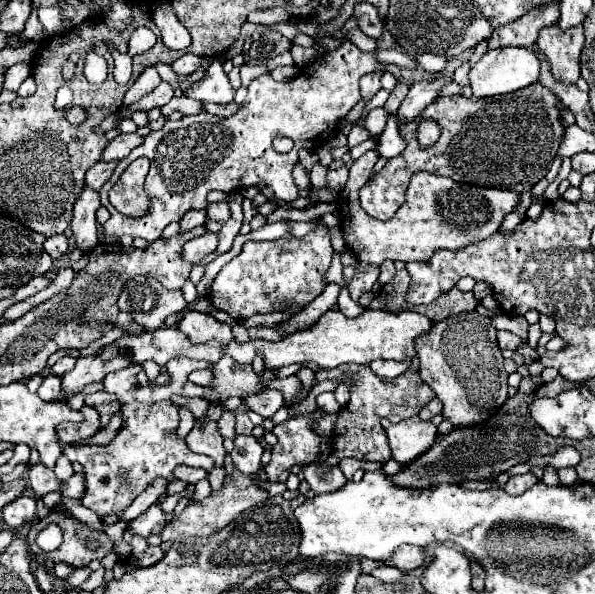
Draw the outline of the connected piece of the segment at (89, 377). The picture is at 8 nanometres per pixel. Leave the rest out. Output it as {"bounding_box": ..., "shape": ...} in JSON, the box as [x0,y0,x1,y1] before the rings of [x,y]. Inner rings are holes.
{"bounding_box":[61,356,129,394],"shape":[[[85,356],[85,358],[77,358],[75,368],[65,374],[61,380],[61,390],[63,394],[79,394],[85,386],[93,384],[93,382],[101,382],[109,372],[121,370],[129,366],[129,362],[125,362],[125,358],[111,358],[107,362],[103,362],[97,356]]]}

